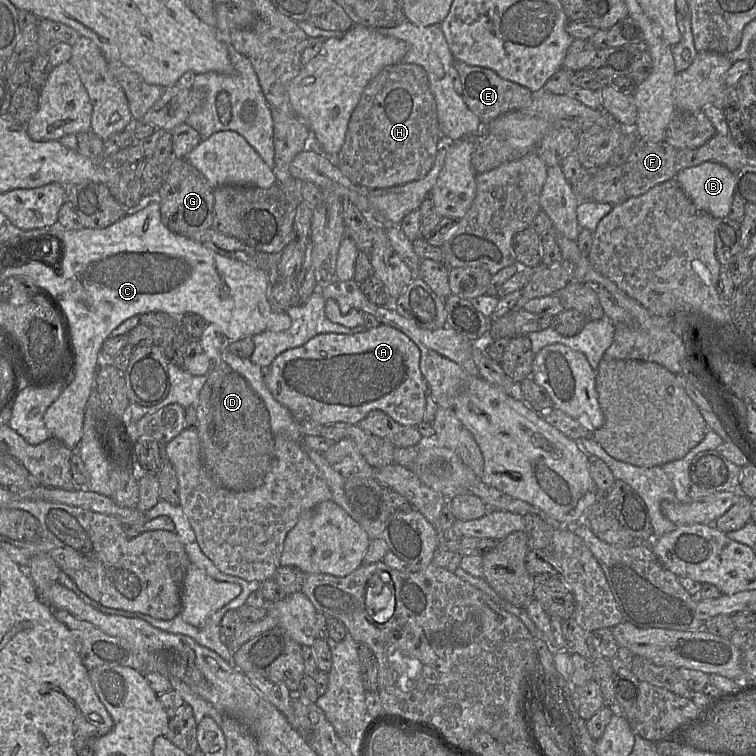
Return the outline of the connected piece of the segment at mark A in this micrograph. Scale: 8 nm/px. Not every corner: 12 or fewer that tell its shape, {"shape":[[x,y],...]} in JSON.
{"shape":[[386,324],[324,333],[265,369],[297,421],[417,427],[421,353]]}

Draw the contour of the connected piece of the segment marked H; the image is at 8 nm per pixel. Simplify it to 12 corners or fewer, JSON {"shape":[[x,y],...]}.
{"shape":[[384,68],[331,158],[362,189],[423,179],[442,134],[427,72]]}

